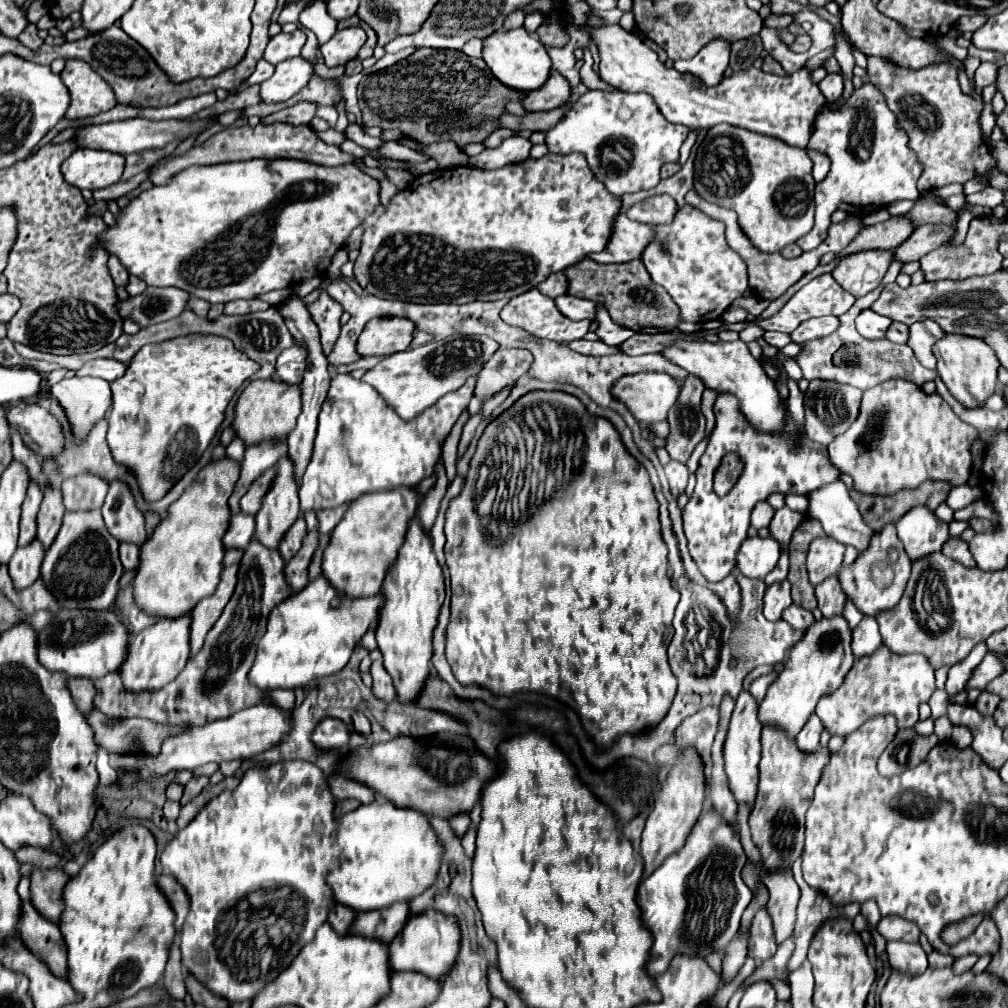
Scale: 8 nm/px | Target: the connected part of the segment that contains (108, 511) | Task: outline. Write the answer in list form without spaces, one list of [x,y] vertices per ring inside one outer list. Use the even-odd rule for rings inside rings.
[[[112,481],[100,511],[108,533],[116,537],[120,543],[144,543],[144,515],[136,509],[128,485],[124,485],[122,481]]]

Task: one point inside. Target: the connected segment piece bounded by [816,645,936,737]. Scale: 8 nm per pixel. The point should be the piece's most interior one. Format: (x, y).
(879, 683)

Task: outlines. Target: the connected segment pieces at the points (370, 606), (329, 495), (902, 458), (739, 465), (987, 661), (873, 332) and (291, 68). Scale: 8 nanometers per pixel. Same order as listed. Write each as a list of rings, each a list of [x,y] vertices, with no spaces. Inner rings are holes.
[[[324,575],[316,577],[304,591],[290,595],[286,603],[270,611],[266,635],[258,643],[256,661],[250,669],[250,683],[264,691],[298,689],[318,677],[338,673],[350,661],[364,633],[378,623],[382,605],[382,593],[374,597],[348,597],[340,595]]]
[[[348,373],[336,375],[318,415],[314,453],[300,487],[302,511],[352,503],[360,495],[372,491],[396,489],[402,485],[416,487],[422,479],[430,477],[440,461],[442,445],[450,429],[472,399],[472,383],[474,379],[468,379],[458,390],[441,397],[436,407],[428,407],[428,411],[420,413],[416,419],[404,421],[380,399],[374,387]]]
[[[890,379],[864,391],[856,423],[828,445],[828,455],[836,467],[842,467],[854,479],[854,489],[864,495],[894,495],[902,489],[916,489],[924,481],[948,481],[952,487],[966,483],[970,475],[970,447],[978,431],[956,417],[956,413],[936,393],[924,393],[908,379]]]
[[[728,453],[720,467],[716,469],[716,475],[714,475],[714,491],[718,497],[724,497],[732,485],[738,481],[738,477],[742,475],[742,469],[744,469],[744,461],[740,455],[736,453]]]
[[[988,653],[988,655],[984,657],[984,661],[976,667],[974,675],[970,677],[968,689],[972,689],[972,687],[984,689],[992,679],[996,679],[998,675],[1002,675],[1004,671],[1006,671],[1006,665],[1002,663],[1002,659],[998,659],[998,657],[994,657],[994,655]]]
[[[866,309],[858,315],[856,319],[856,329],[858,333],[864,337],[864,339],[870,339],[870,341],[880,341],[886,337],[886,331],[888,327],[892,325],[892,321],[888,317],[882,317],[882,315],[876,315],[874,311]]]
[[[292,57],[276,65],[276,71],[270,79],[260,83],[260,101],[262,103],[280,103],[296,95],[312,77],[312,65],[302,57]]]

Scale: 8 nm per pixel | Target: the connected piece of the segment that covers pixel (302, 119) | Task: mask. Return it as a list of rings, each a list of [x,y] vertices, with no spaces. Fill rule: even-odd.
[[[300,101],[298,105],[272,115],[270,121],[284,121],[290,125],[310,125],[314,115],[316,115],[316,105],[308,103],[308,101]]]

